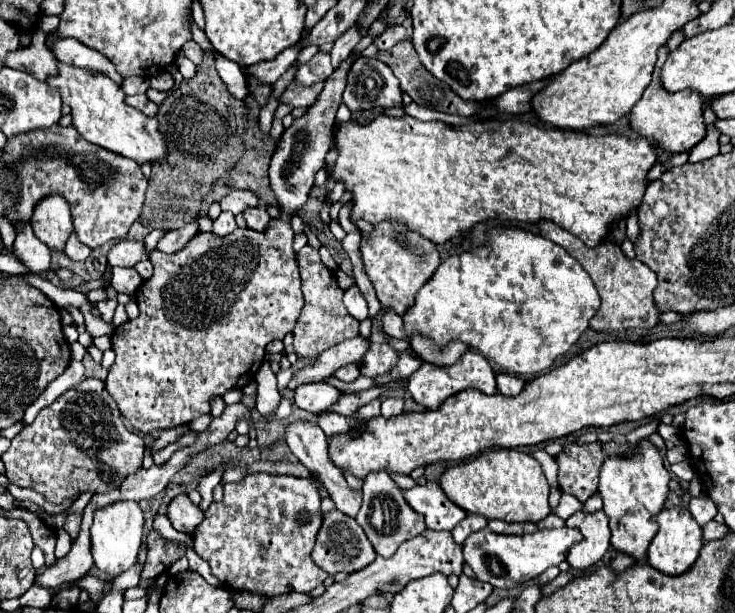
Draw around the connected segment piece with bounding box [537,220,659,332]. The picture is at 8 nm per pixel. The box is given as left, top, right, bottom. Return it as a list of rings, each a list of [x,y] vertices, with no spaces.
[[[541,220],[537,226],[539,226],[541,236],[563,246],[573,258],[577,258],[581,266],[587,270],[587,274],[591,276],[591,280],[595,282],[595,288],[601,296],[601,306],[589,322],[593,330],[603,332],[603,330],[653,328],[659,322],[659,310],[655,310],[655,304],[653,304],[653,290],[657,286],[657,274],[649,266],[645,266],[637,258],[633,260],[627,258],[621,250],[621,244],[613,242],[609,236],[605,236],[605,240],[599,246],[589,248],[579,238],[575,238],[573,234],[565,232],[561,226],[549,220]]]

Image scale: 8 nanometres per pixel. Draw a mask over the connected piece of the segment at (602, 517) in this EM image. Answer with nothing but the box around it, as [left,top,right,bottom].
[565,510,611,568]

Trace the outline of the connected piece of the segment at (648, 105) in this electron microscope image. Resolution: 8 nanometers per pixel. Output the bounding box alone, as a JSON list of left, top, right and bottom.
[629,44,705,154]

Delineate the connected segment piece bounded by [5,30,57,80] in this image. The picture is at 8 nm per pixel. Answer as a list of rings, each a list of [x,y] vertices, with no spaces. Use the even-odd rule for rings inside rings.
[[[41,30],[33,32],[31,46],[11,50],[5,58],[5,66],[25,70],[39,80],[45,80],[49,74],[57,74],[57,58],[45,46],[45,34]]]

